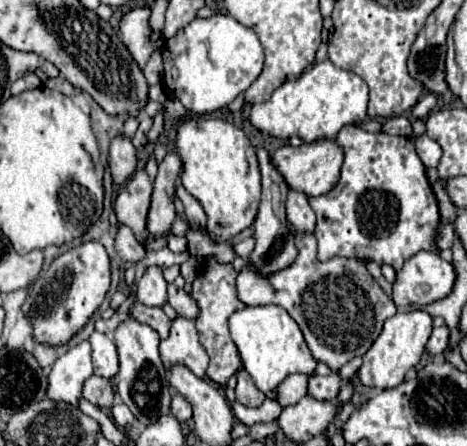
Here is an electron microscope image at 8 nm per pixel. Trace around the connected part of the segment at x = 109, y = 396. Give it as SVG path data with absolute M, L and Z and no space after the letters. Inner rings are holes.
M92 375L92 377L84 383L82 397L84 397L84 399L88 399L90 403L98 405L98 407L108 407L108 409L110 409L110 407L114 405L116 391L114 391L114 387L112 387L110 379Z

